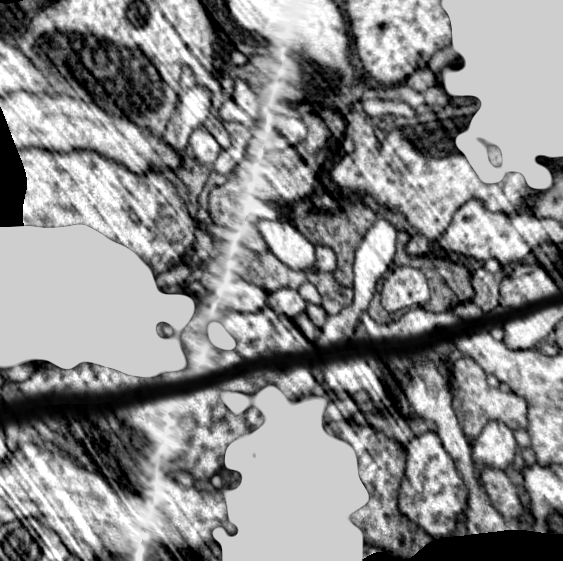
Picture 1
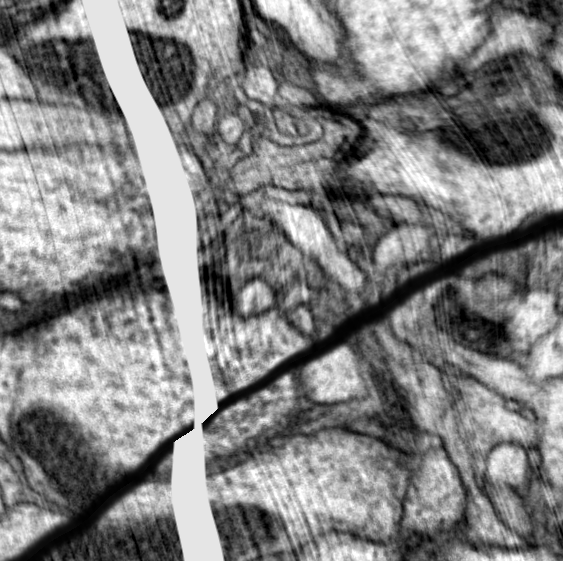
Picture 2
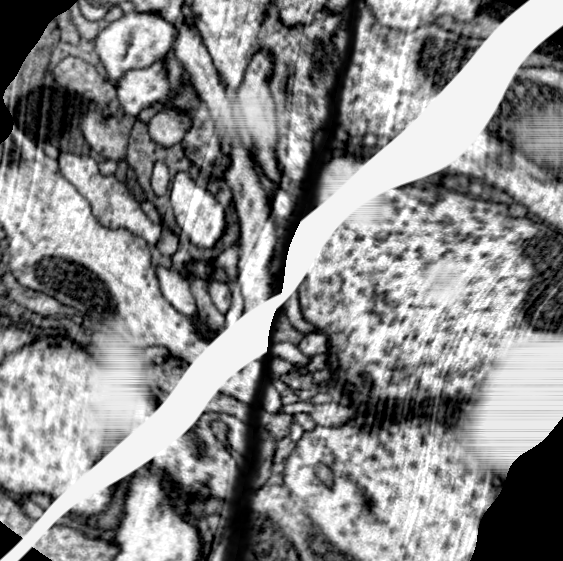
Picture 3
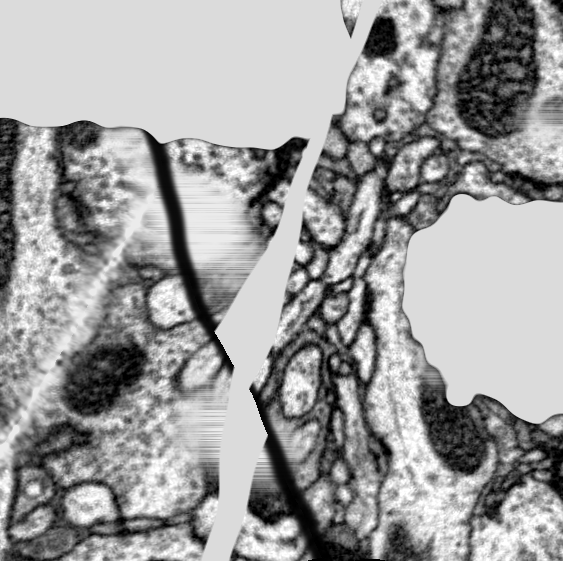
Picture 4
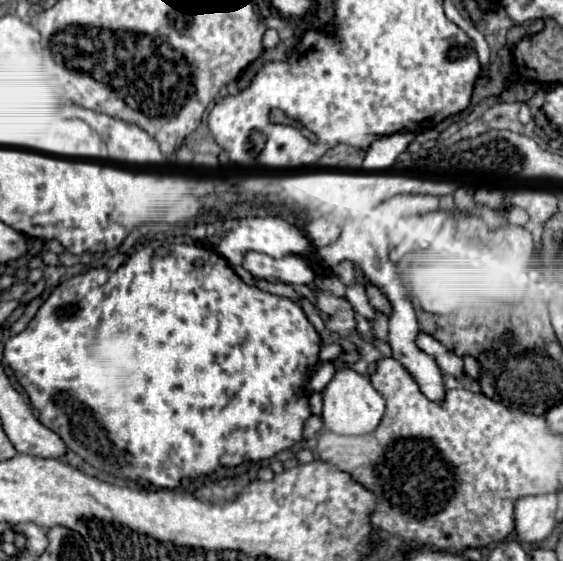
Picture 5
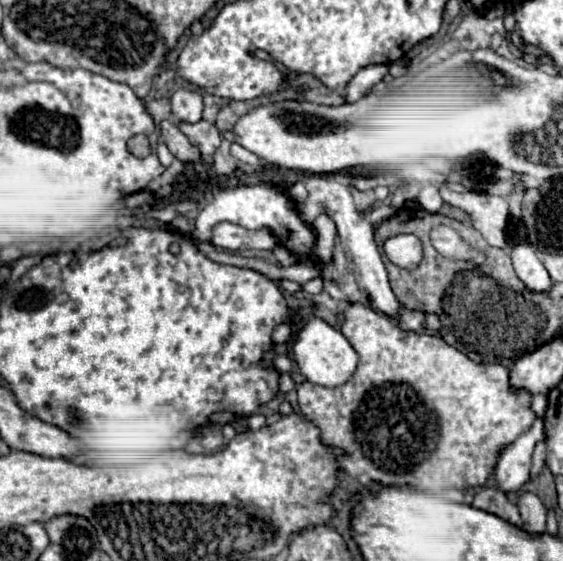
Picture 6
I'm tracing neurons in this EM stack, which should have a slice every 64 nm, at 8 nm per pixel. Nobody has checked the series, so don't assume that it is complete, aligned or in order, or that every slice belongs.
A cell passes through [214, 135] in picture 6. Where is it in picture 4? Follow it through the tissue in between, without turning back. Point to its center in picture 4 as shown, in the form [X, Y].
[403, 172]

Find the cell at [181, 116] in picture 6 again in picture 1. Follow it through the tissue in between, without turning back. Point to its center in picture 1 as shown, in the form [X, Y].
[205, 146]

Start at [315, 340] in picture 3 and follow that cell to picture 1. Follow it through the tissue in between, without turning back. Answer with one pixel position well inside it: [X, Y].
[242, 295]

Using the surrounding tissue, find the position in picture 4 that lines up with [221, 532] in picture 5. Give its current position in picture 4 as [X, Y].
[30, 223]

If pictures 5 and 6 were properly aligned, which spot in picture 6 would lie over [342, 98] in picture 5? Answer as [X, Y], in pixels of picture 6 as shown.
[306, 32]

